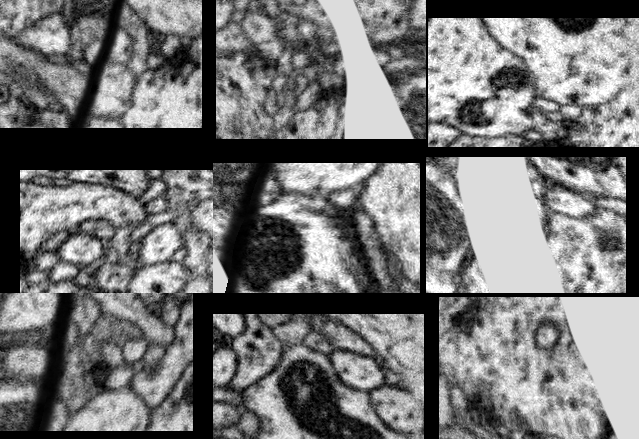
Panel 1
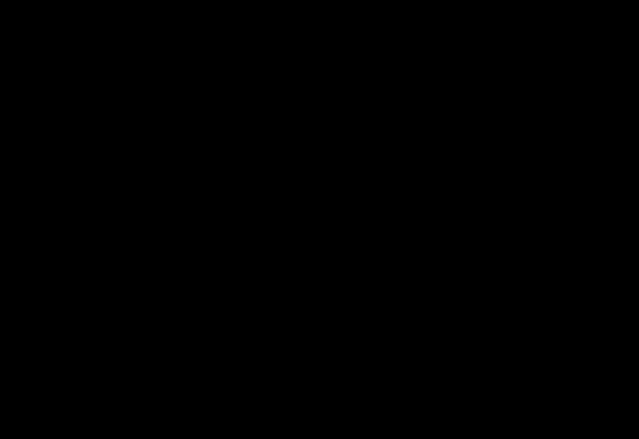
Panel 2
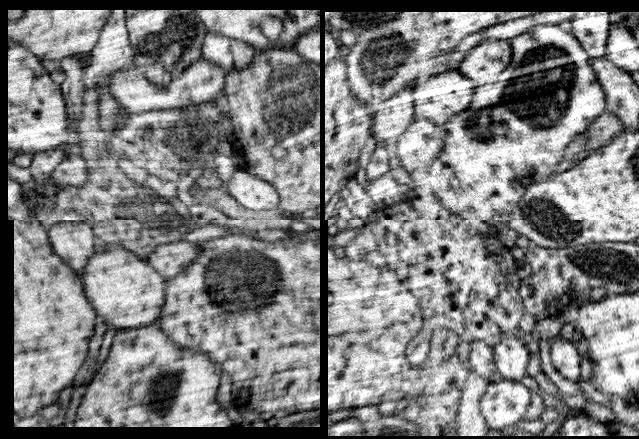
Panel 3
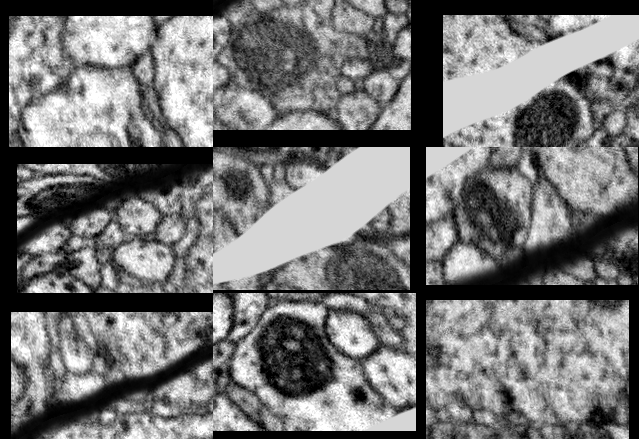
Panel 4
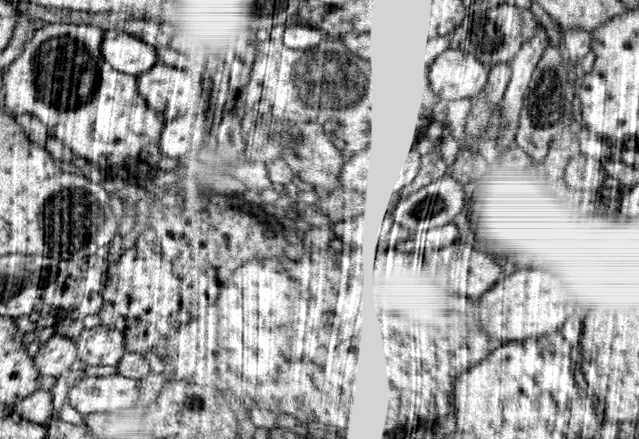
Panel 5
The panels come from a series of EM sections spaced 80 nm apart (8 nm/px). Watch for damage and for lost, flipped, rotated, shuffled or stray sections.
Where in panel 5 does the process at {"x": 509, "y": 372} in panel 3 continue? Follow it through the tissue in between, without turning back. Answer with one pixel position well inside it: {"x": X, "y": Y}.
{"x": 97, "y": 346}

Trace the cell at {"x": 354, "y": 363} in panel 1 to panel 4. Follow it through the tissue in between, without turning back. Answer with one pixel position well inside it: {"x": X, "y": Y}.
{"x": 353, "y": 335}

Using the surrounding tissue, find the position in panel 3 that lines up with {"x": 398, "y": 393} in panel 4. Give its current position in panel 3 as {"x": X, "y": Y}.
{"x": 442, "y": 111}

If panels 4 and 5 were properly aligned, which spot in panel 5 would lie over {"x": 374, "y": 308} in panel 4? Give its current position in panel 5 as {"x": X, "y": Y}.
{"x": 155, "y": 31}

